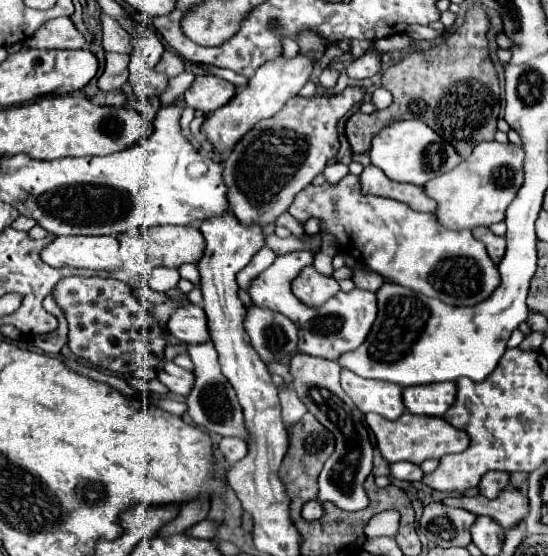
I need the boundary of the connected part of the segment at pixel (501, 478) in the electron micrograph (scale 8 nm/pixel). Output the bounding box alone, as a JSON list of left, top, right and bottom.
[479,471,509,499]

